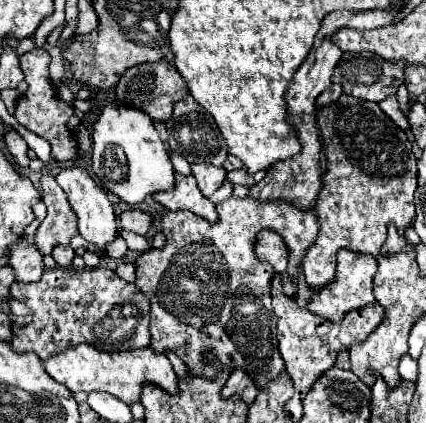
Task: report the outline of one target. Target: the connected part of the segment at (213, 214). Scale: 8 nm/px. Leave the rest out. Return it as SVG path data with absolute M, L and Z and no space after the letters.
M177 173L173 193L159 193L153 197L157 203L161 203L169 211L187 209L187 211L195 213L197 217L201 217L209 223L217 223L217 209L209 199L201 197L201 191L199 191L193 175L183 177Z

